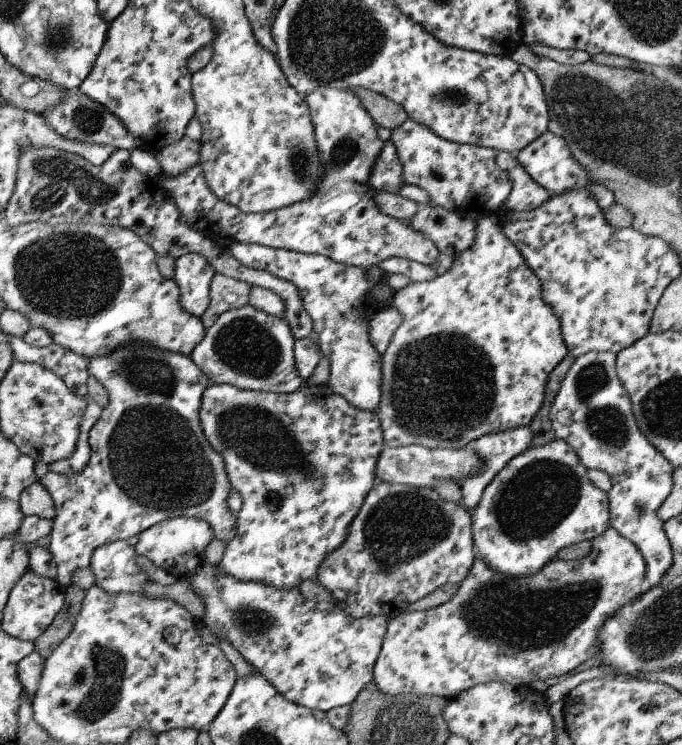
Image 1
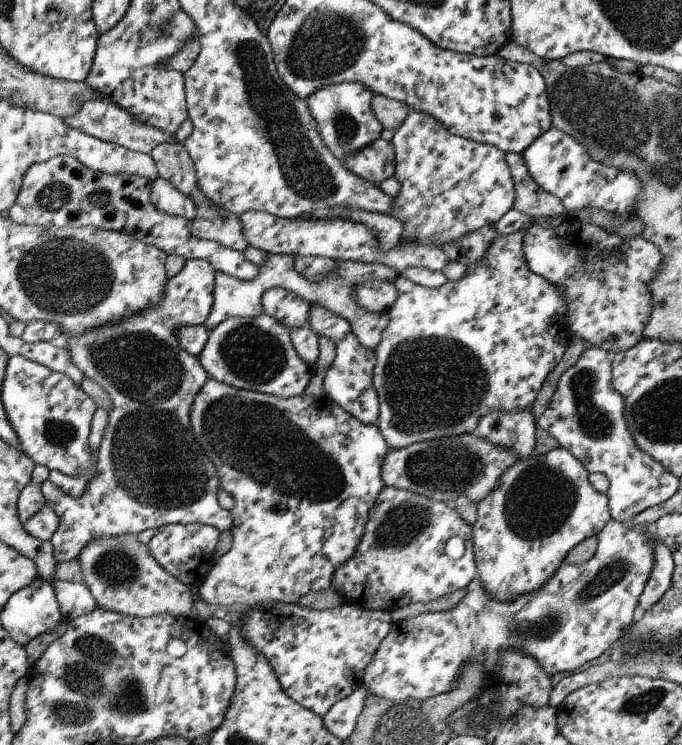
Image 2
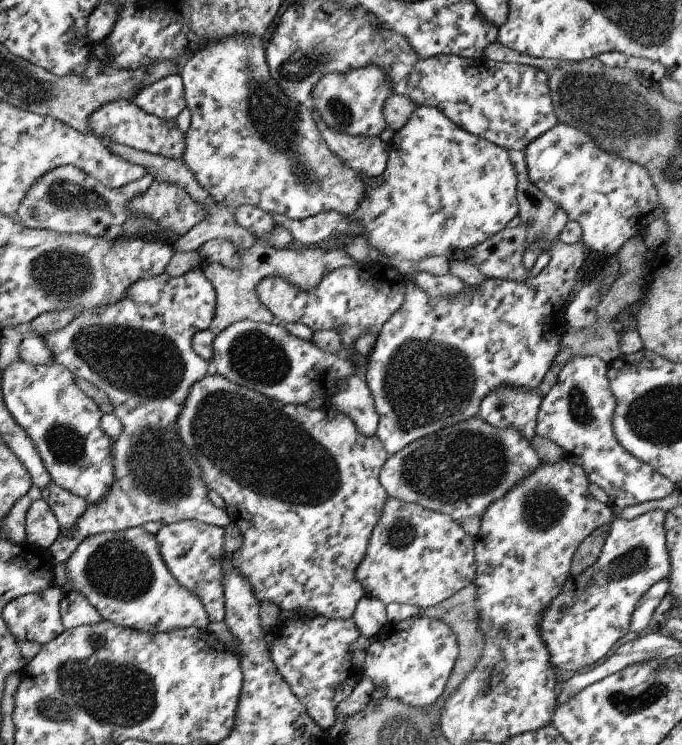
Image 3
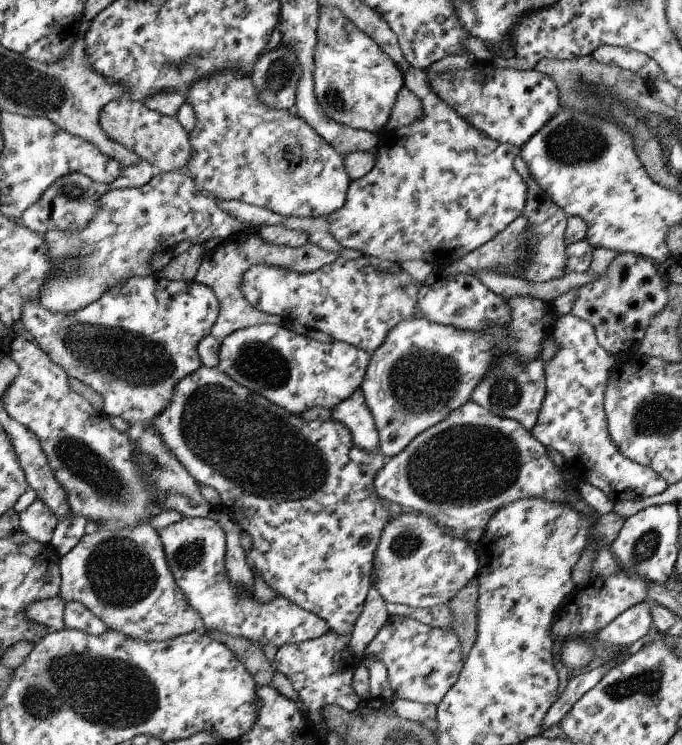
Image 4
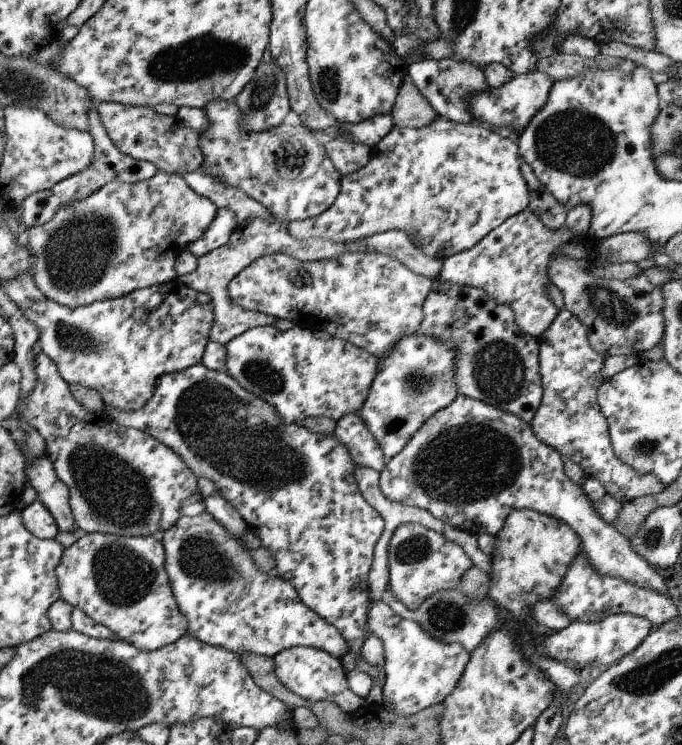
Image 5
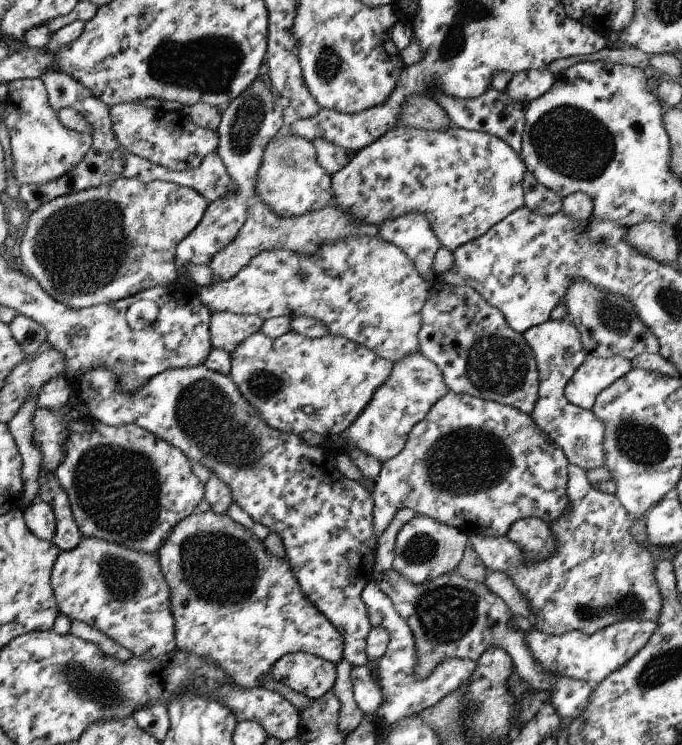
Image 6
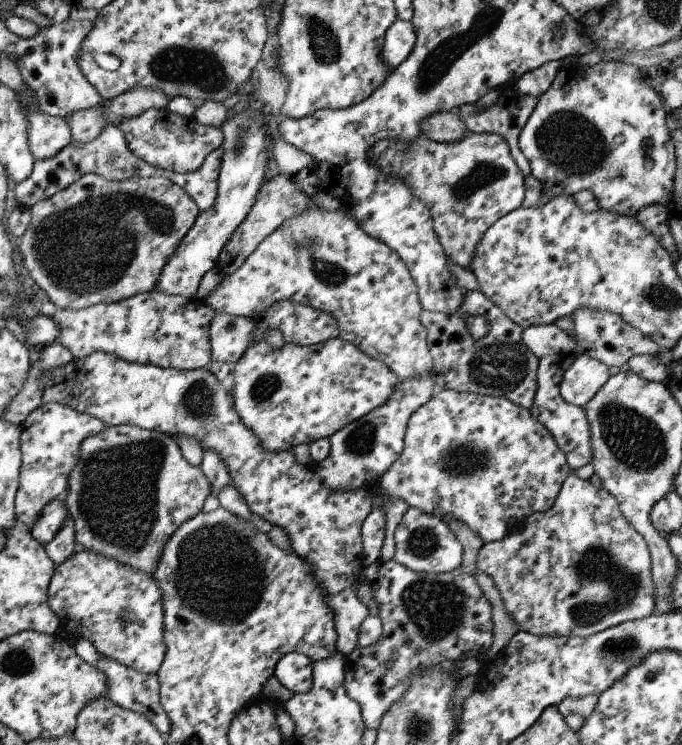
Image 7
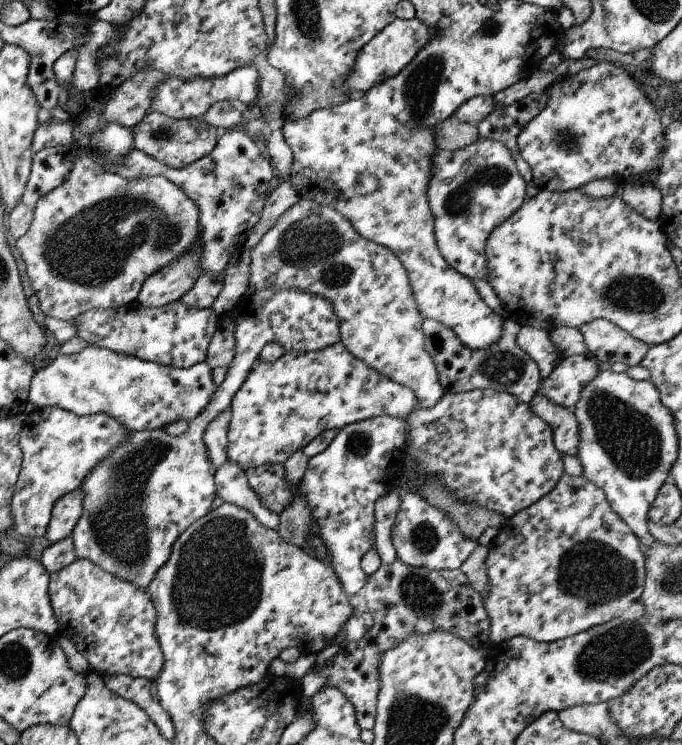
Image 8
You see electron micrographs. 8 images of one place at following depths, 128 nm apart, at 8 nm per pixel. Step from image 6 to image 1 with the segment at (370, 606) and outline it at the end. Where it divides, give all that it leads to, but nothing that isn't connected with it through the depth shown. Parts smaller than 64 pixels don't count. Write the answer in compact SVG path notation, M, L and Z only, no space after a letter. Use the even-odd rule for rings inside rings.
M607 527L600 536L596 536L591 540L591 550L583 555L583 558L566 561L555 558L546 562L539 570L536 570L532 575L517 575L511 577L500 573L487 566L486 562L475 553L473 562L465 575L465 578L460 582L457 590L452 594L447 602L439 606L427 609L426 611L405 611L398 613L394 617L388 618L386 631L377 655L372 666L372 683L378 691L384 695L397 696L397 694L416 694L429 695L432 697L449 698L458 692L463 692L472 686L479 683L491 681L508 682L517 685L527 685L533 681L547 680L547 678L557 678L565 672L575 670L581 662L589 660L596 652L598 652L598 641L596 634L602 622L609 618L620 606L631 602L639 593L641 593L645 563L641 553L636 549L636 546L623 538L615 529Z

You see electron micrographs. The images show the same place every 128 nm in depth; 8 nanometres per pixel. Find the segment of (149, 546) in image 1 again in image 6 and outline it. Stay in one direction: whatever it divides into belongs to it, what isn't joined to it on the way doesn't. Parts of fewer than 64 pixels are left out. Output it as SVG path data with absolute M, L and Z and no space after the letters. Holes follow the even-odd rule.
M209 510L206 512L197 512L197 514L188 514L182 518L177 525L171 529L169 536L162 542L161 548L156 550L157 560L163 558L163 572L167 574L166 582L171 582L171 604L175 606L175 620L179 626L175 627L176 648L184 653L191 653L205 657L213 661L218 667L221 667L228 676L227 679L233 681L236 685L243 687L254 687L258 680L265 674L269 674L271 665L284 654L303 651L313 656L332 662L334 665L343 663L342 658L342 638L339 631L303 596L299 585L291 572L290 566L285 558L280 559L271 556L263 546L262 541L254 537L250 530L236 523L234 519L227 515L220 515Z

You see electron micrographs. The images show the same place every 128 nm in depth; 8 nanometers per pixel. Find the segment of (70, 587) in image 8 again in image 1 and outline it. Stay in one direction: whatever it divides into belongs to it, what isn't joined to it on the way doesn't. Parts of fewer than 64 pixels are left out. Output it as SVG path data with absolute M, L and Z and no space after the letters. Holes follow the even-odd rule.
M126 541L108 542L94 550L90 565L95 580L93 585L111 594L141 593L142 584L150 581L139 569L139 558Z

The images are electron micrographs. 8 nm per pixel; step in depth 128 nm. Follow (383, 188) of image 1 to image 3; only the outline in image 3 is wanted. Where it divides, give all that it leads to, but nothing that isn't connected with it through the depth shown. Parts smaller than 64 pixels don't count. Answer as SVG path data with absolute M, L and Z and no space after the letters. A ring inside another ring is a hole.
M309 108L321 138L328 149L345 165L359 175L379 177L385 170L388 146L379 137L352 137L328 129L319 115Z

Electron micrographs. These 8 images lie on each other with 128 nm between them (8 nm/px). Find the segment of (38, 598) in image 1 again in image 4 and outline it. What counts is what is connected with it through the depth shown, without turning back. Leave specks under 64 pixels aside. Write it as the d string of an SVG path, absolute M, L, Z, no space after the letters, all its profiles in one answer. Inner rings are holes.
M57 594L51 598L31 601L24 606L22 614L27 623L34 623L44 629L45 635L57 633L64 628L62 610L65 605L62 598Z

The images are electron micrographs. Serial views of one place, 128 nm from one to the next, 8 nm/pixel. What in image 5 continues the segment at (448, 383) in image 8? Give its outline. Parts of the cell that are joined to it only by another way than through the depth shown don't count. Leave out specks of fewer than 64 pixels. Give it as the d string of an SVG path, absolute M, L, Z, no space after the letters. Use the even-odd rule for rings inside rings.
M437 276L432 279L430 289L423 299L422 319L415 333L429 335L446 347L456 348L454 386L458 394L518 416L523 422L531 422L543 392L538 365L538 342L536 337L519 328L509 305L498 303L479 287L459 286Z

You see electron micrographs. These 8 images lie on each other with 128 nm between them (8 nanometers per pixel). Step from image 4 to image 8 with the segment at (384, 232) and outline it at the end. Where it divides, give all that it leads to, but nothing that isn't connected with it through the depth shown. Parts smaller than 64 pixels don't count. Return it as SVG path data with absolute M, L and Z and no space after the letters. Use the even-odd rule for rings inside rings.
M477 138L454 151L439 147L434 150L426 197L434 218L436 245L445 262L459 274L485 279L485 241L495 226L522 205L526 198L526 182L502 142Z

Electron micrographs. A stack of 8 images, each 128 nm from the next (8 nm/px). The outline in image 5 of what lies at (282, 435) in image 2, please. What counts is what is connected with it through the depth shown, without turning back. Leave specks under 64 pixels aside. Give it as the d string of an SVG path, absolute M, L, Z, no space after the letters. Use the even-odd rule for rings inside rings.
M200 362L185 370L159 377L151 398L139 410L123 412L117 409L107 409L104 406L101 413L104 413L110 420L115 421L116 424L143 431L154 439L158 439L160 443L163 443L163 446L179 455L179 458L186 463L197 479L203 477L213 482L214 490L239 513L247 529L259 537L260 546L273 557L274 568L272 574L281 580L287 581L297 593L299 600L309 610L318 614L328 625L336 628L336 631L346 642L347 651L351 651L356 656L356 668L369 674L371 690L365 698L365 704L373 706L373 703L382 703L383 669L368 665L358 652L363 640L365 640L365 633L362 630L365 628L370 602L368 597L368 570L370 569L375 543L384 529L384 522L379 514L361 497L353 472L356 464L352 462L350 454L346 452L344 446L332 434L314 433L302 424L283 422L270 404L239 386L239 383L235 382L235 379L231 378L226 371L208 369Z

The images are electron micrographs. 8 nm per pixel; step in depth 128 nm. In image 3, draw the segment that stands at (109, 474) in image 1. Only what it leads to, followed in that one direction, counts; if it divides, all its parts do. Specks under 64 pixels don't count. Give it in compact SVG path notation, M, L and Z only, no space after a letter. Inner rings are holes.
M201 267L173 278L163 272L153 278L135 281L126 296L114 305L84 310L63 328L40 336L51 351L55 363L67 367L75 376L105 392L112 404L112 413L122 426L110 446L114 482L100 501L86 505L70 531L58 535L49 546L47 550L55 563L67 561L84 539L99 533L133 529L147 522L168 525L189 519L224 527L232 521L224 509L217 510L207 500L203 470L179 439L176 427L176 419L192 386L207 374L208 362L199 358L191 350L191 345L195 332L205 330L210 325L216 300L213 284L203 274Z

